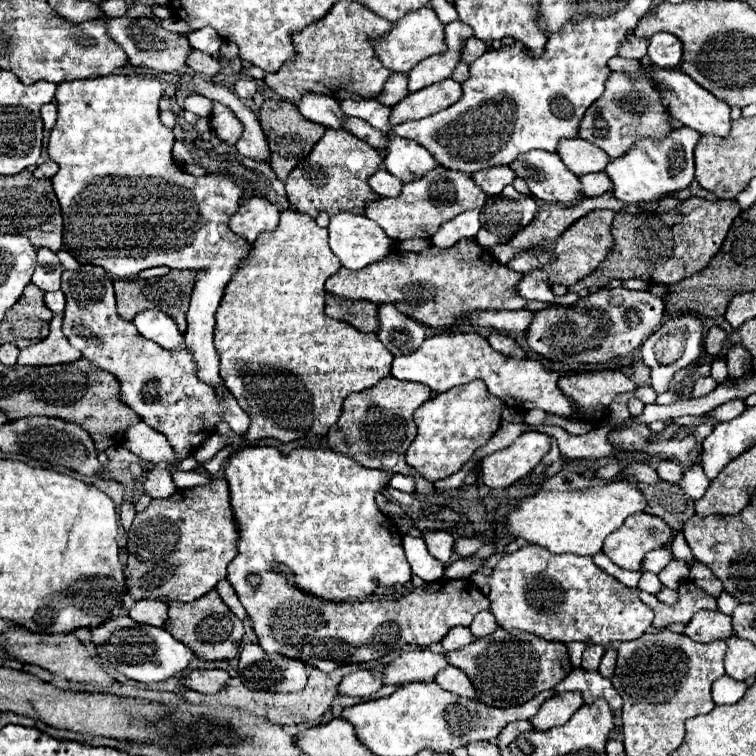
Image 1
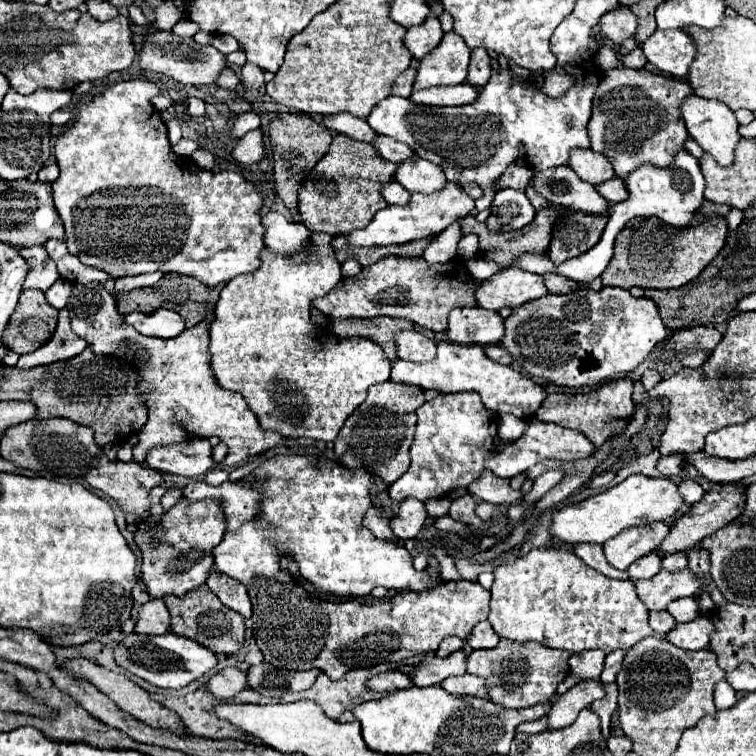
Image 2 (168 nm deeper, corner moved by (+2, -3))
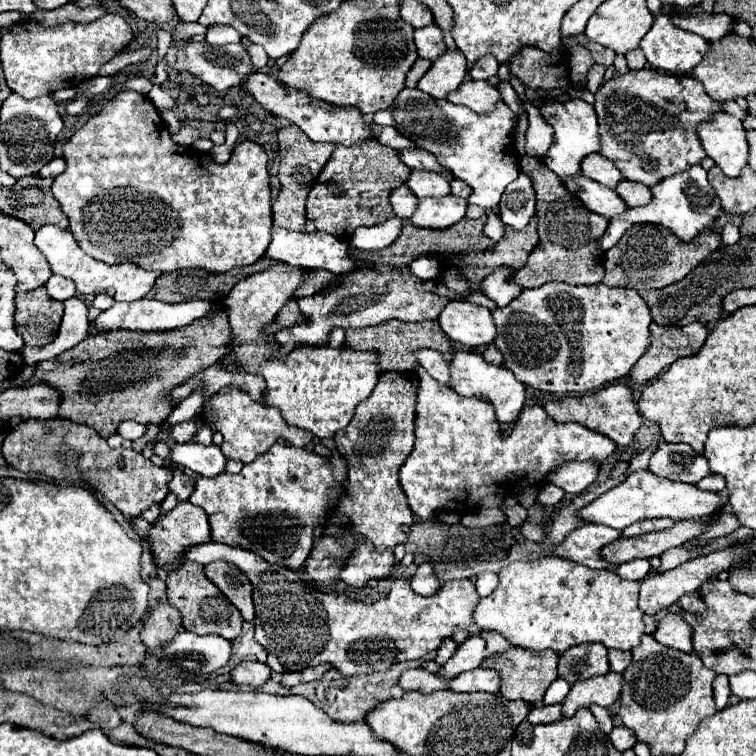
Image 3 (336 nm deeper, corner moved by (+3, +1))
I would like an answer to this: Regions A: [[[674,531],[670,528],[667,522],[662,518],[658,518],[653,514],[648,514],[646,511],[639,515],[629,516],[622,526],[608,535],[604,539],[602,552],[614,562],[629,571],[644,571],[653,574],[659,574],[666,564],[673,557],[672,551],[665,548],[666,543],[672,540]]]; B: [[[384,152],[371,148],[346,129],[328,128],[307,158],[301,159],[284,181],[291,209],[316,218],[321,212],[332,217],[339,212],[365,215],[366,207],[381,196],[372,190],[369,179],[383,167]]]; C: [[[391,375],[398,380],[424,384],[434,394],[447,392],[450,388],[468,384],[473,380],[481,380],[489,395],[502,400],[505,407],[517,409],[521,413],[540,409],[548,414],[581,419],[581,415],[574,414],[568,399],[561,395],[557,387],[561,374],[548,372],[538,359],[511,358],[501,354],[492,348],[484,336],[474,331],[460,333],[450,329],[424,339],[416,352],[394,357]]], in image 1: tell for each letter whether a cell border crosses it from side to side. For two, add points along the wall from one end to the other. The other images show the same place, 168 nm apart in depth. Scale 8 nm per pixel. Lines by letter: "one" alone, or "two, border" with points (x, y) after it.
A: two, border (664, 547), (652, 549), (641, 560), (641, 570)
B: one
C: one

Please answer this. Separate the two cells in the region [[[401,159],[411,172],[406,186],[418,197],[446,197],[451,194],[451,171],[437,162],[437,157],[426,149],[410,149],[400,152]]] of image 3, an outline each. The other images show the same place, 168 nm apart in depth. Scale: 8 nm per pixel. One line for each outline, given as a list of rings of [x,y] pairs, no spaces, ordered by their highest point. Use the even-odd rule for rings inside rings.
[[[410,149],[403,150],[400,152],[401,159],[406,166],[410,167],[411,170],[418,171],[431,171],[432,173],[438,173],[442,176],[452,177],[451,171],[447,170],[446,167],[442,167],[437,162],[437,157],[426,149]]]
[[[411,170],[409,178],[406,180],[406,186],[418,197],[424,199],[427,197],[446,197],[451,194],[451,177],[442,176],[431,171]]]

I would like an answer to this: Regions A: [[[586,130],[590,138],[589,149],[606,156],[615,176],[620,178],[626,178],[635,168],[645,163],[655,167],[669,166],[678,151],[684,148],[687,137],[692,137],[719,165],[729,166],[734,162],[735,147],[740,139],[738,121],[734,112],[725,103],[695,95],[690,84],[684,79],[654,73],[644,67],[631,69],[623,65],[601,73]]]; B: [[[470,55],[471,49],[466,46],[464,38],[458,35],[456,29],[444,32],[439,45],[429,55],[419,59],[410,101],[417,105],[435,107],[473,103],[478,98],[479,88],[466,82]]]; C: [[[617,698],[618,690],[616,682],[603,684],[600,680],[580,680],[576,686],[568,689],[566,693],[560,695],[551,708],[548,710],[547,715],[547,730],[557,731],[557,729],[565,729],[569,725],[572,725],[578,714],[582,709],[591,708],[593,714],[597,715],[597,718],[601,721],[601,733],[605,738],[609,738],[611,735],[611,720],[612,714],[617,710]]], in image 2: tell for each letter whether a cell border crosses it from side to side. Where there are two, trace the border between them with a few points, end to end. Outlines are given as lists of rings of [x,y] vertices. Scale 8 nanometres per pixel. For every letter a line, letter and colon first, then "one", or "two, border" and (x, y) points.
A: two, border (693, 92), (681, 101), (679, 107), (681, 118), (689, 136)
B: two, border (465, 82), (435, 85), (413, 91)
C: two, border (603, 684), (603, 696), (597, 698), (591, 704), (591, 707)

